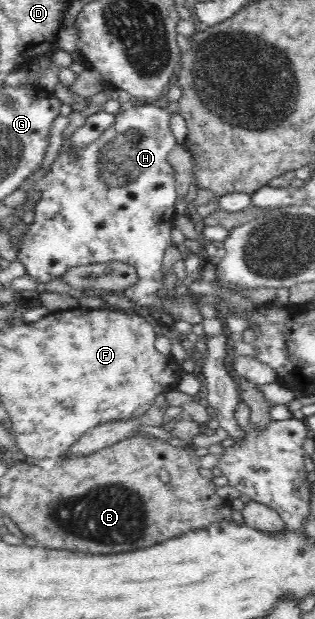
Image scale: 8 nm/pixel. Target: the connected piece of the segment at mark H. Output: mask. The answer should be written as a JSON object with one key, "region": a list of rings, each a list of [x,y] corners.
{"region":[[[152,103],[119,112],[115,114],[114,125],[108,127],[98,141],[59,152],[51,170],[35,181],[31,192],[35,191],[40,198],[36,199],[34,219],[23,237],[17,260],[24,264],[26,273],[40,286],[60,277],[71,267],[120,261],[134,266],[139,275],[138,283],[123,292],[130,301],[153,311],[164,311],[176,321],[188,321],[192,325],[202,323],[203,317],[193,296],[176,295],[174,298],[175,294],[171,293],[162,298],[157,295],[165,282],[162,258],[172,244],[170,230],[180,213],[175,171],[167,160],[170,151],[178,144],[170,130],[170,115],[166,108]]]}

